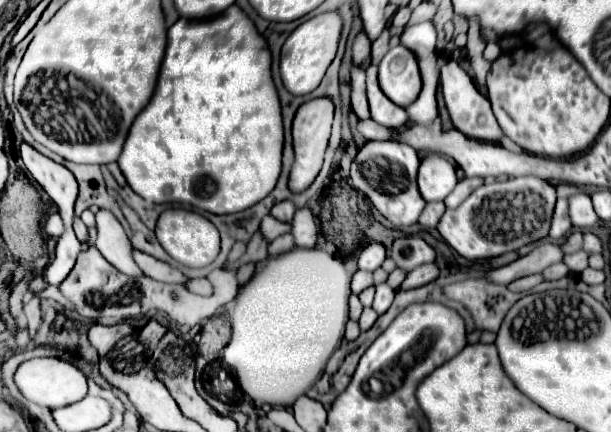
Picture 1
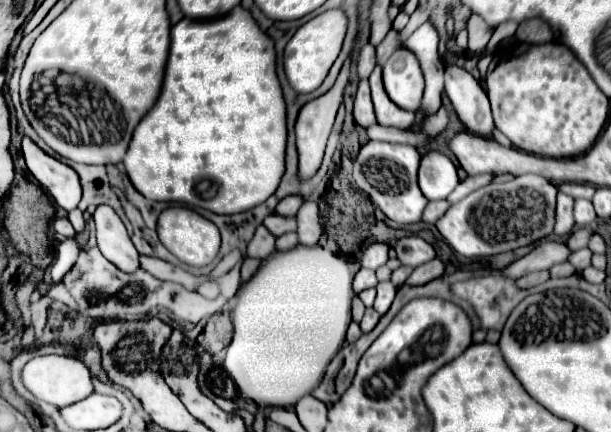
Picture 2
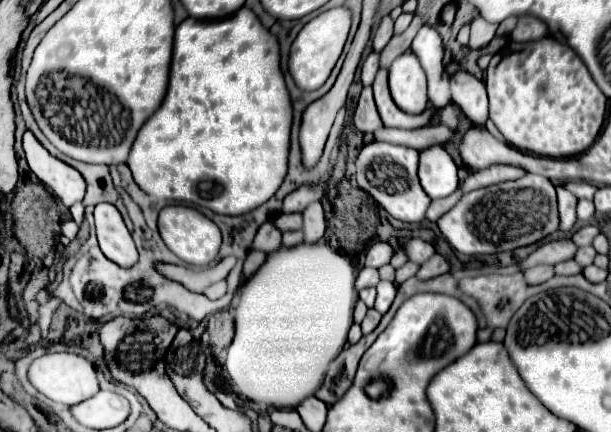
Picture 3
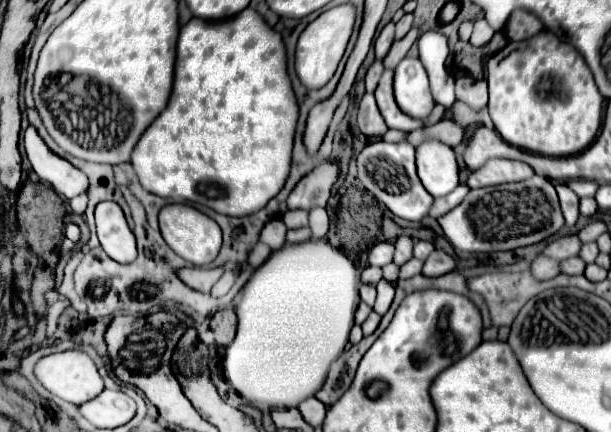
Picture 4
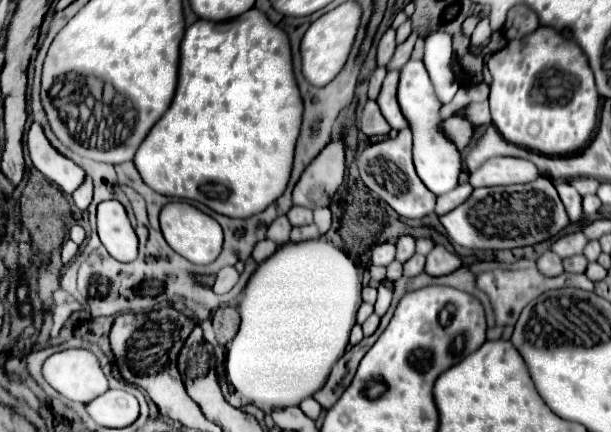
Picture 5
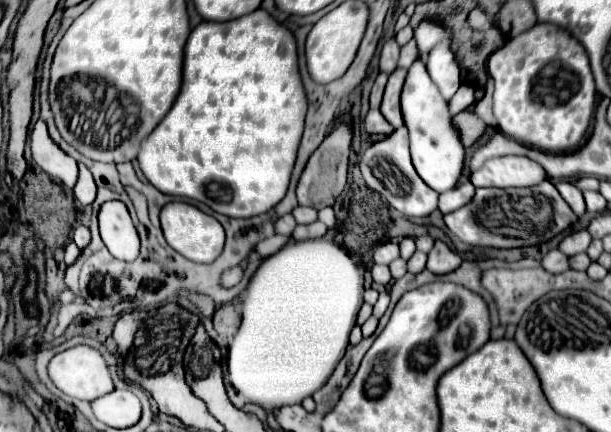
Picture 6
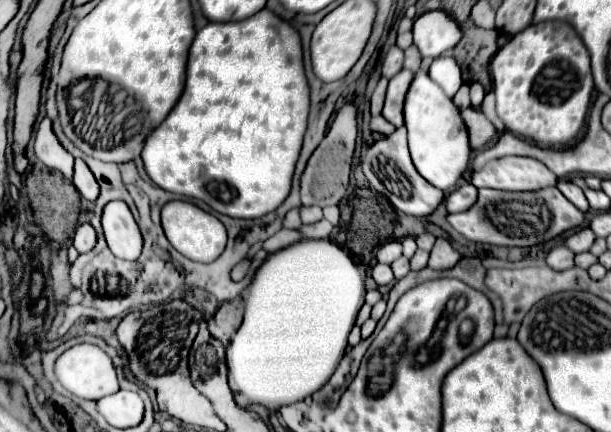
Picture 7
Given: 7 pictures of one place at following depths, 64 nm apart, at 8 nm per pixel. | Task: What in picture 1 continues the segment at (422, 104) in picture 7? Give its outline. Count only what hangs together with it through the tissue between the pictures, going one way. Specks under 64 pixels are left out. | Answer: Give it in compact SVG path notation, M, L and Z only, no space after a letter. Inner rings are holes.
M404 46L390 48L390 52L380 62L378 80L382 92L402 108L410 106L422 90L416 56ZM428 154L418 170L418 188L426 202L444 200L456 186L456 168L440 154Z

